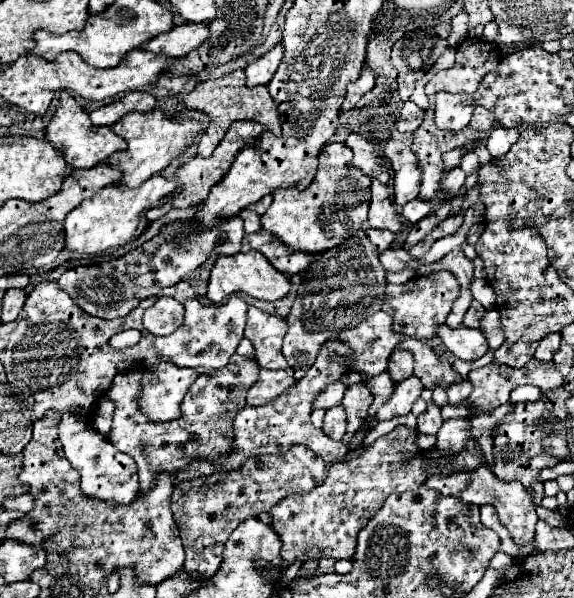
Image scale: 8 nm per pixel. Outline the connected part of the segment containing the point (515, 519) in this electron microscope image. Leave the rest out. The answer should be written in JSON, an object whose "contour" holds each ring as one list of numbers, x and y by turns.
{"contour":[[478,467,476,471,470,471,470,473,452,473,448,477,446,475,432,475,432,477,428,477,426,485,436,489,436,491,440,491,442,495,452,495,452,497,458,497,458,499,462,499,466,503,496,507,496,511,500,515,500,523,510,531,512,539,520,545,518,559,524,559,524,557,536,553,536,549,532,545,535,526,538,521,536,506,533,504,526,488,522,487,518,481,512,481,512,483,500,481,498,477,494,477,494,473,488,467]]}

